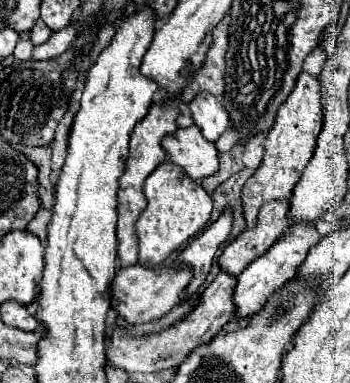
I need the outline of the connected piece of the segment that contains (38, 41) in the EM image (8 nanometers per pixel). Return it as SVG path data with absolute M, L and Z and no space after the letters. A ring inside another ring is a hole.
M41 19L31 29L31 41L33 41L33 45L43 45L49 39L49 35L51 35L51 29Z

